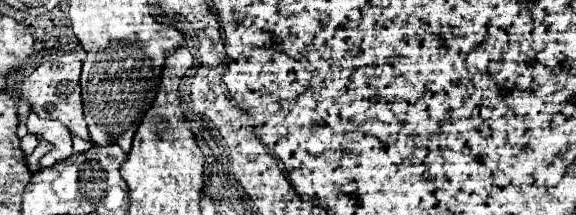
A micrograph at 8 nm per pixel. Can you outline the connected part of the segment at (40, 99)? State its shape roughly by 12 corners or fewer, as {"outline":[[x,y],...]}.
{"outline":[[85,51],[41,63],[21,91],[35,113],[89,139],[79,75]]}

